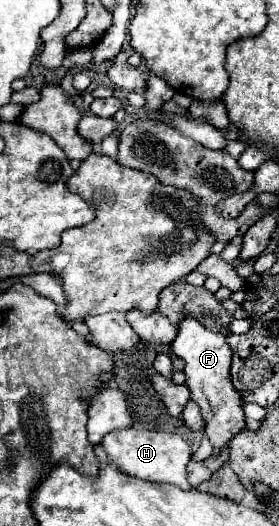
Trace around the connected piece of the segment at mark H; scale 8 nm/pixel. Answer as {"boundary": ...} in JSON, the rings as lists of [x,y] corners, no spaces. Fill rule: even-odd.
{"boundary":[[[128,427],[124,431],[112,431],[102,441],[104,451],[108,453],[108,461],[114,463],[122,473],[154,481],[154,483],[172,483],[180,489],[190,489],[190,483],[186,479],[186,465],[192,457],[190,445],[180,437],[164,431],[140,431],[134,427]]]}

